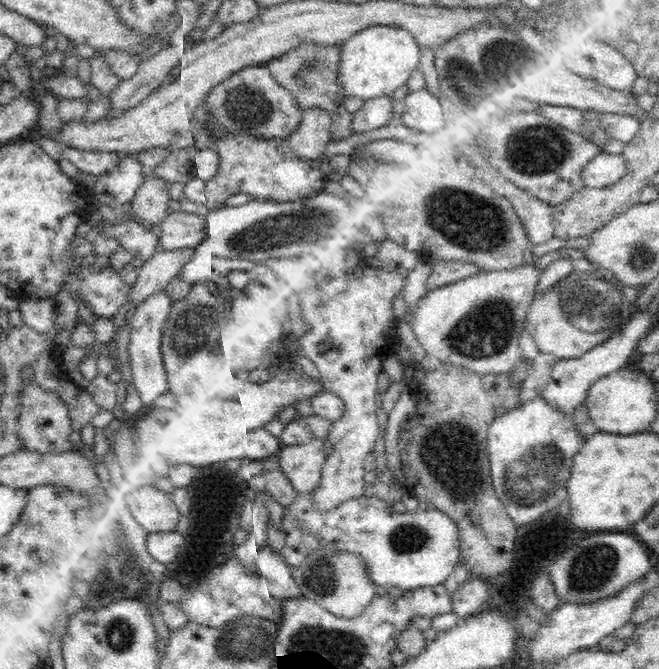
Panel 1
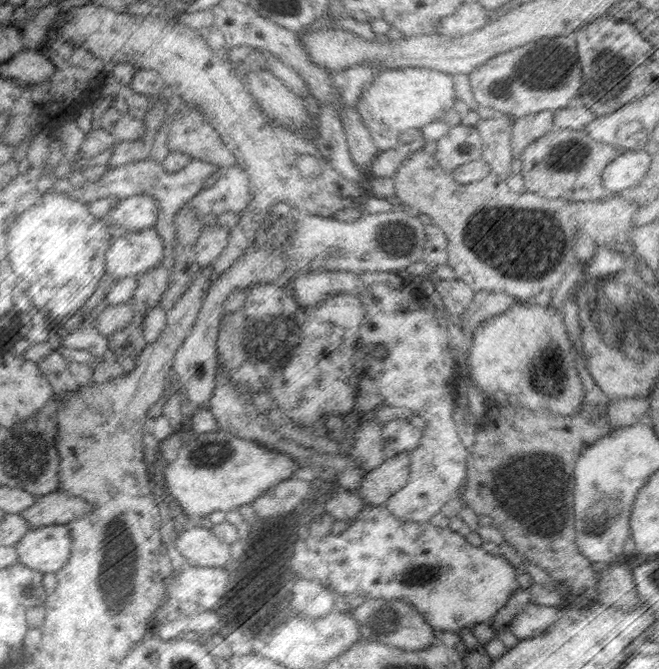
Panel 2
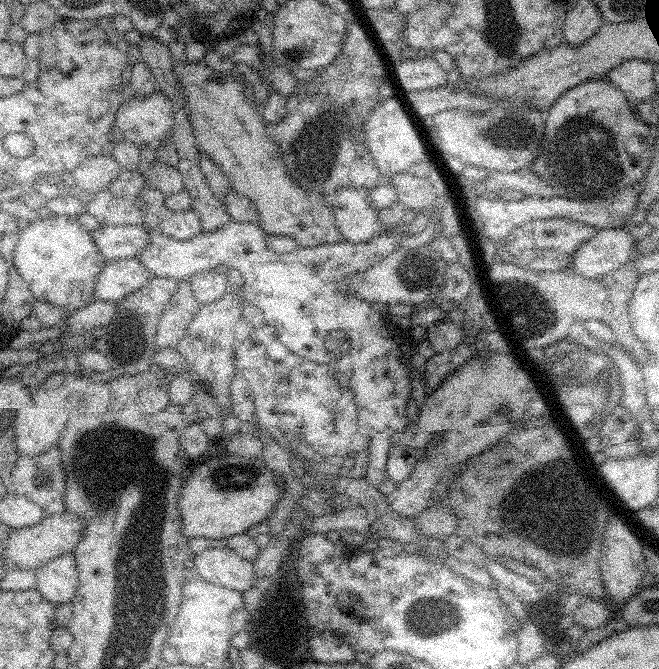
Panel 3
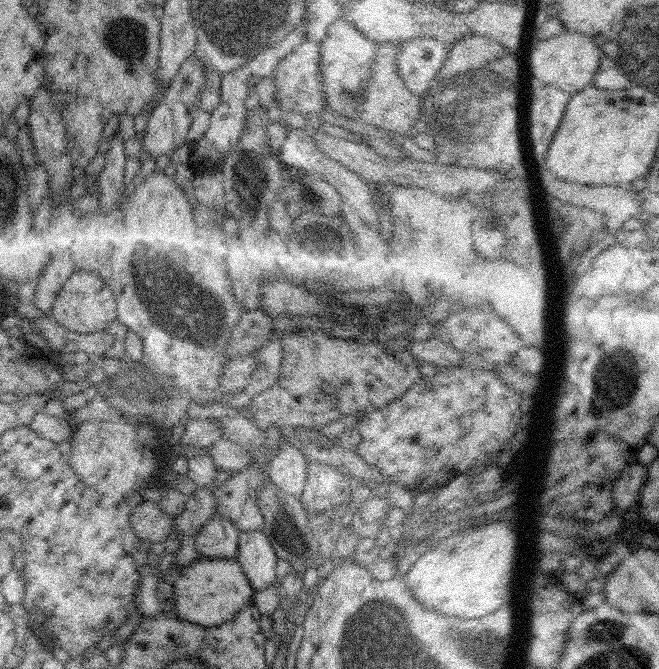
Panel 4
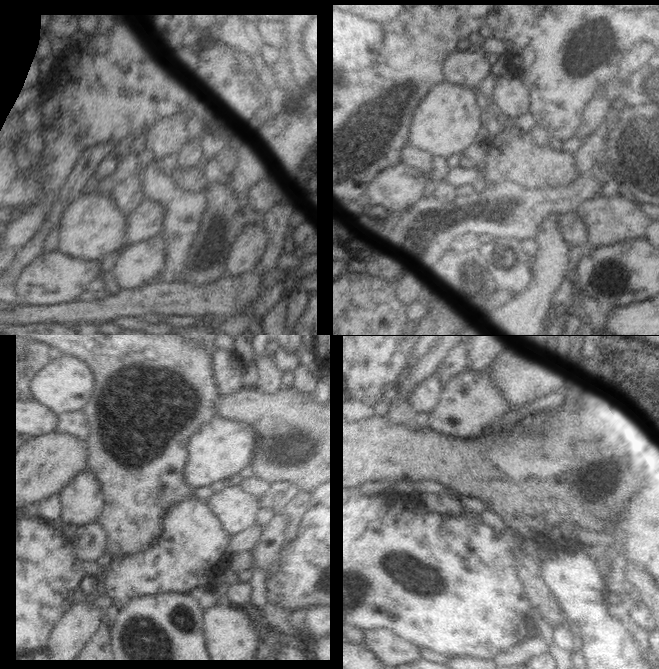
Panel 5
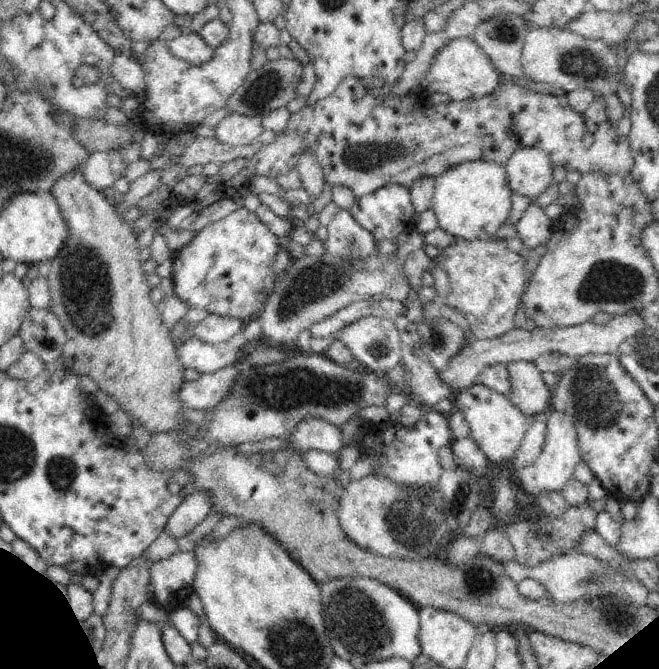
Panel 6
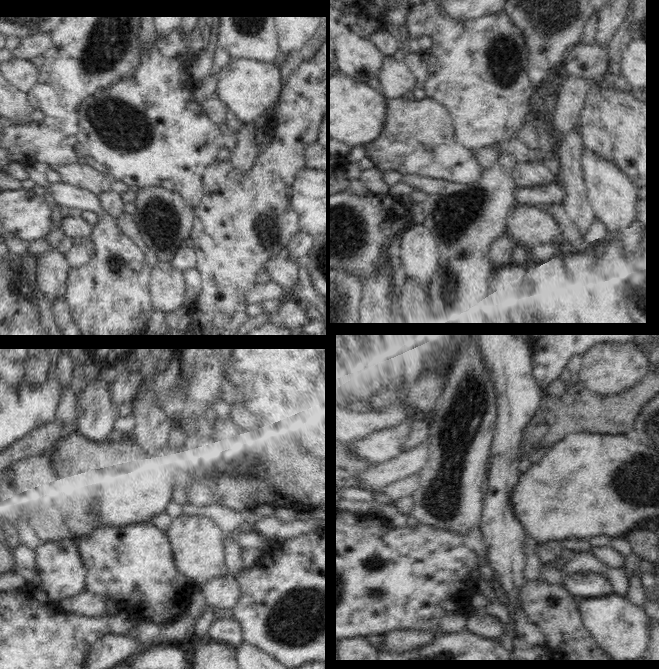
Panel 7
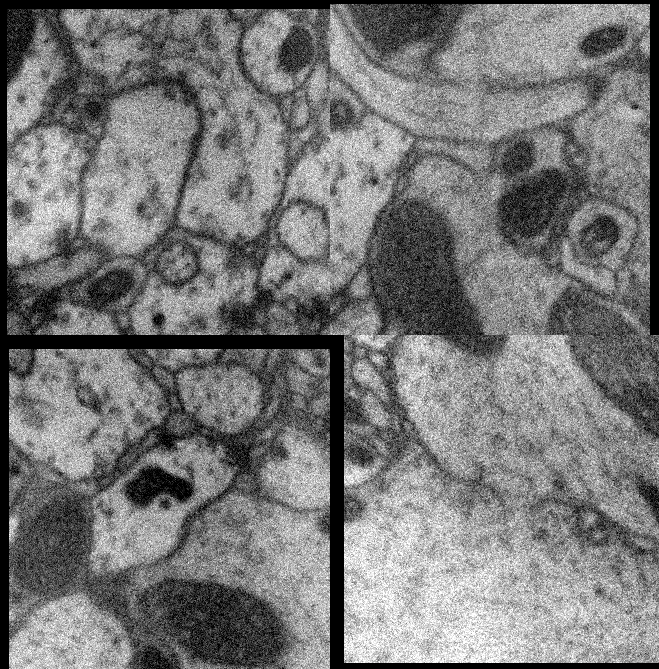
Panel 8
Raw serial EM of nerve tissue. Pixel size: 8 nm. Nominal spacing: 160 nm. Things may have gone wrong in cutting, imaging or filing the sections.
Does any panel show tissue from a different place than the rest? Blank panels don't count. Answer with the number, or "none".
8

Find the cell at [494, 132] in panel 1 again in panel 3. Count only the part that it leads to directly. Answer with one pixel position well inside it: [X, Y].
[546, 244]

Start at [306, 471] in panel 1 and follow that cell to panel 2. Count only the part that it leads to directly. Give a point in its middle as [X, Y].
[382, 482]

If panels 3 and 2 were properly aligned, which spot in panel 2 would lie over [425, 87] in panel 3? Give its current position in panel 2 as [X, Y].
[444, 48]

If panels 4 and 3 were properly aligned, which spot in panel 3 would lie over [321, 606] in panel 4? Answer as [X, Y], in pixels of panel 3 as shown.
[82, 385]

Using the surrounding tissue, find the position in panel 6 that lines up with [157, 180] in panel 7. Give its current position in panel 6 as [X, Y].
[308, 53]

